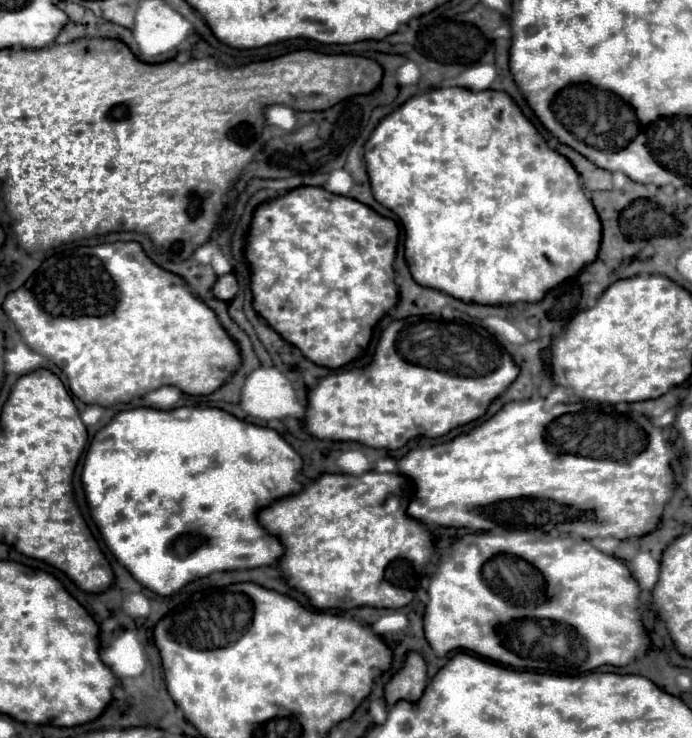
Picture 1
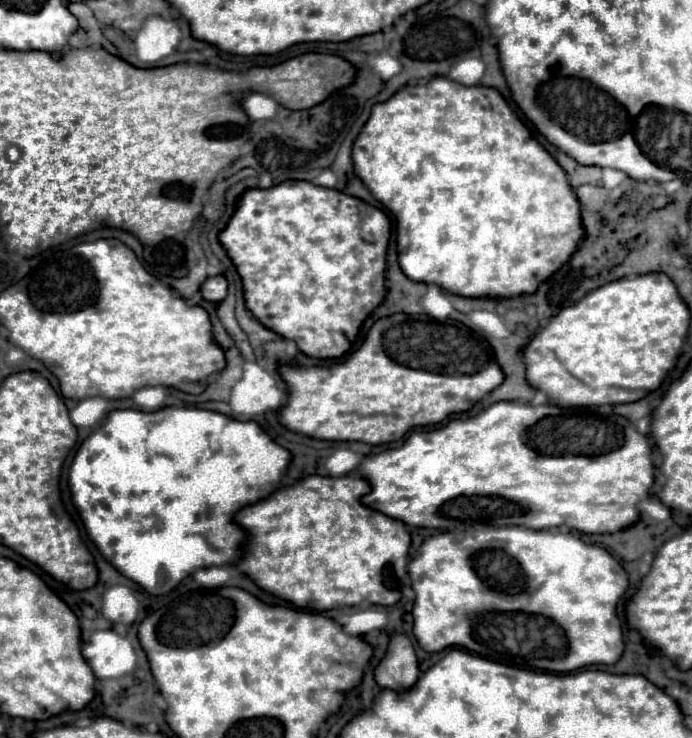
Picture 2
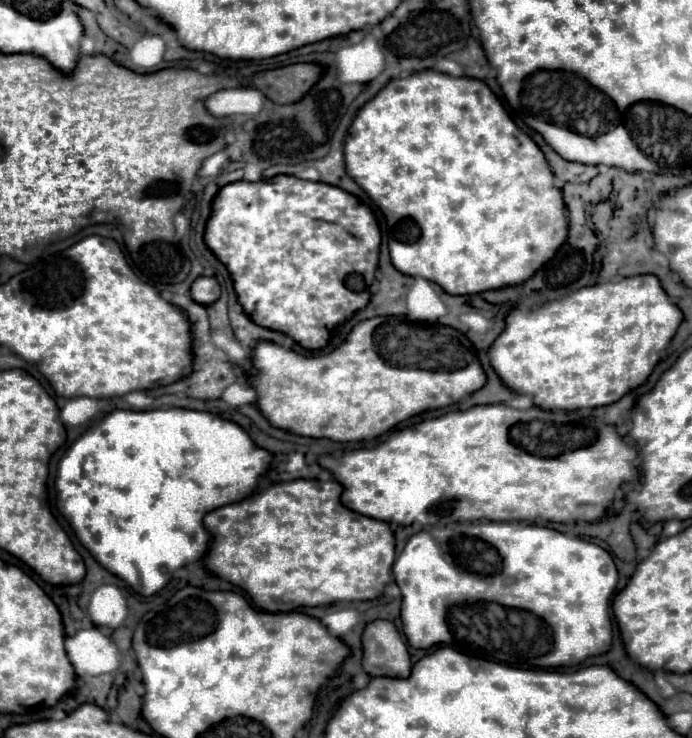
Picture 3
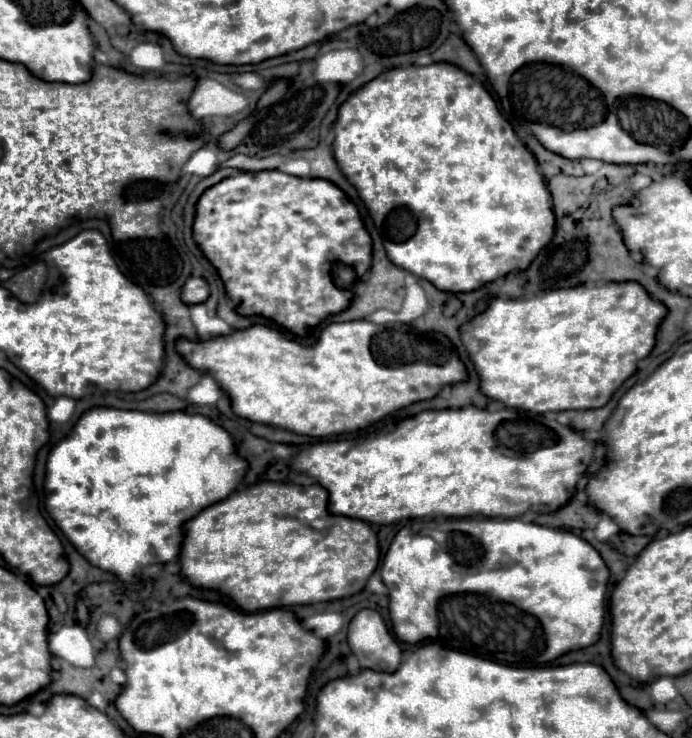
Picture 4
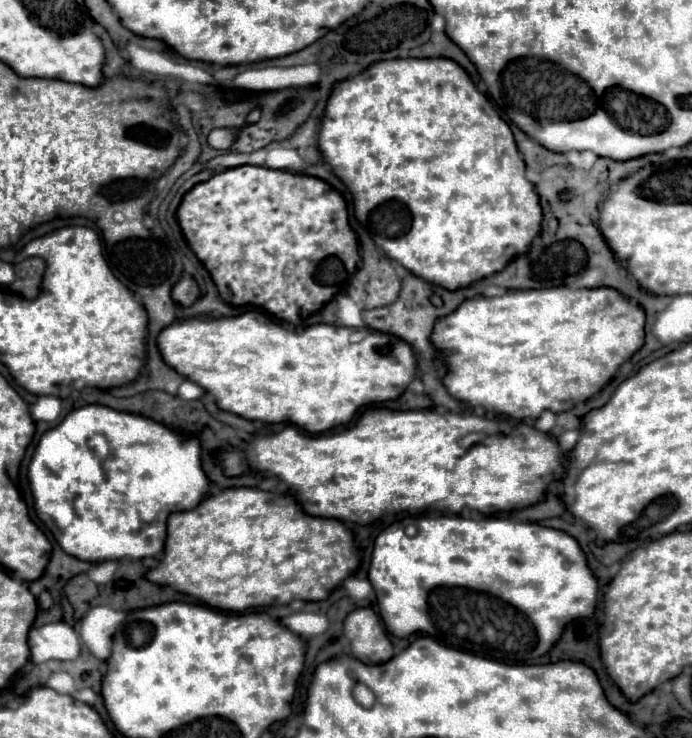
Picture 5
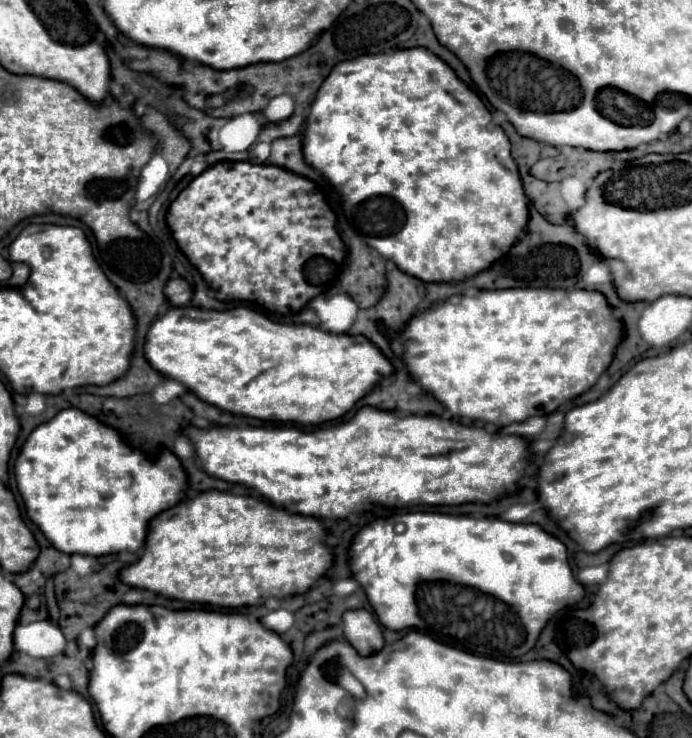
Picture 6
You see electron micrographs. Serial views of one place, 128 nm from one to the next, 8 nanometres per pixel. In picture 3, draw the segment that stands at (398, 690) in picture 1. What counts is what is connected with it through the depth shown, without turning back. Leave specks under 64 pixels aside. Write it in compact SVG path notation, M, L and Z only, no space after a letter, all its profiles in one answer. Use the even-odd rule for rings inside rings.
M374 620L362 632L362 668L368 676L406 678L410 656L402 636L390 620Z

